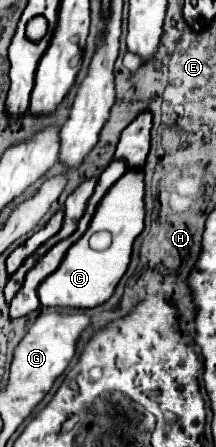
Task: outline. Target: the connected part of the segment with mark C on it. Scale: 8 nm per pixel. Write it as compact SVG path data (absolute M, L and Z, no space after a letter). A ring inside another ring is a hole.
M127 170L113 186L111 190L103 196L103 200L97 206L97 212L87 228L87 232L83 234L83 238L79 242L75 242L65 258L63 264L59 264L59 268L49 274L43 284L39 286L39 300L43 308L95 308L103 302L107 302L117 286L117 282L121 280L121 276L125 274L127 266L129 266L129 256L131 256L131 248L135 238L143 232L143 216L145 216L145 206L143 206L143 172L133 172ZM107 230L113 236L113 242L107 250L93 250L89 246L89 236L95 232Z

